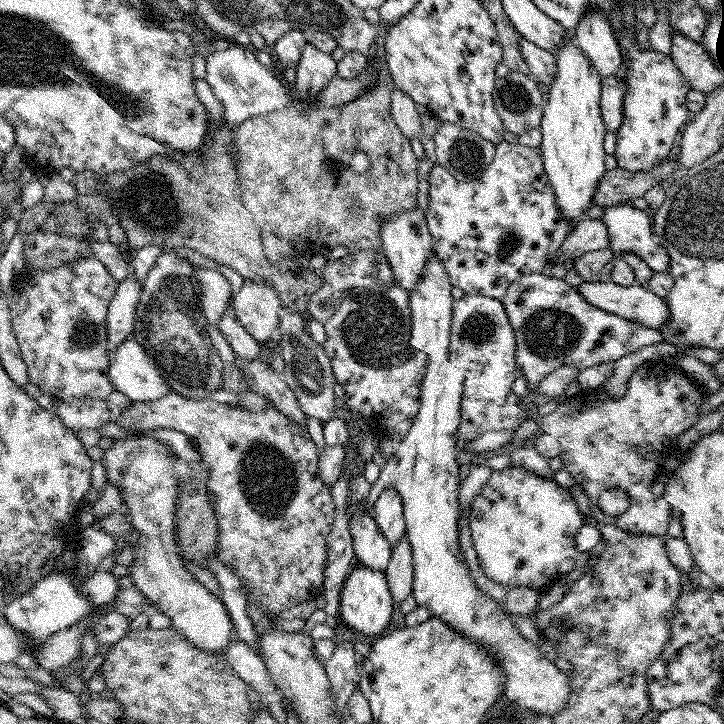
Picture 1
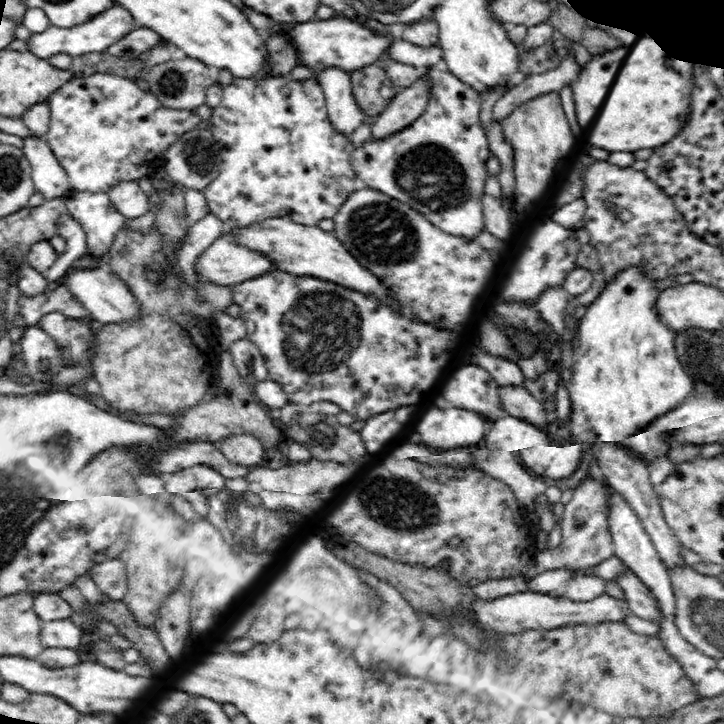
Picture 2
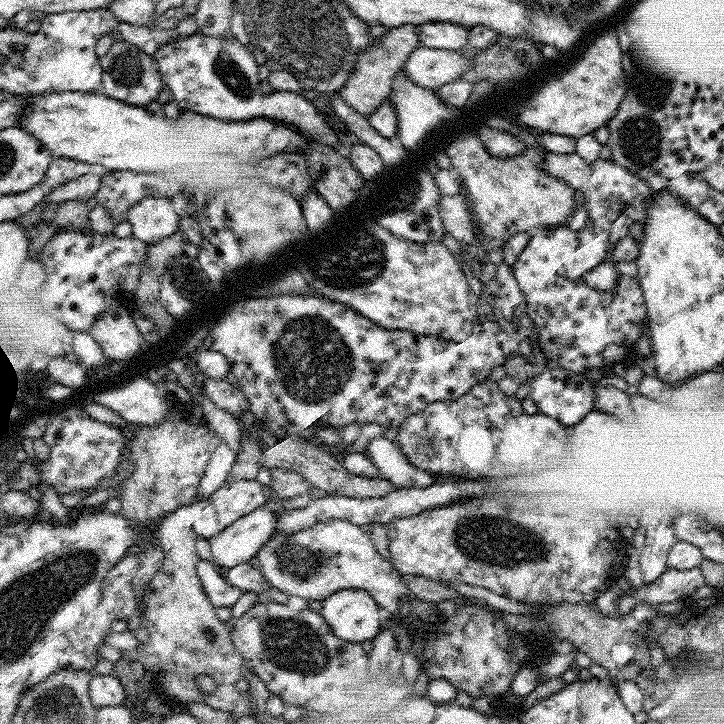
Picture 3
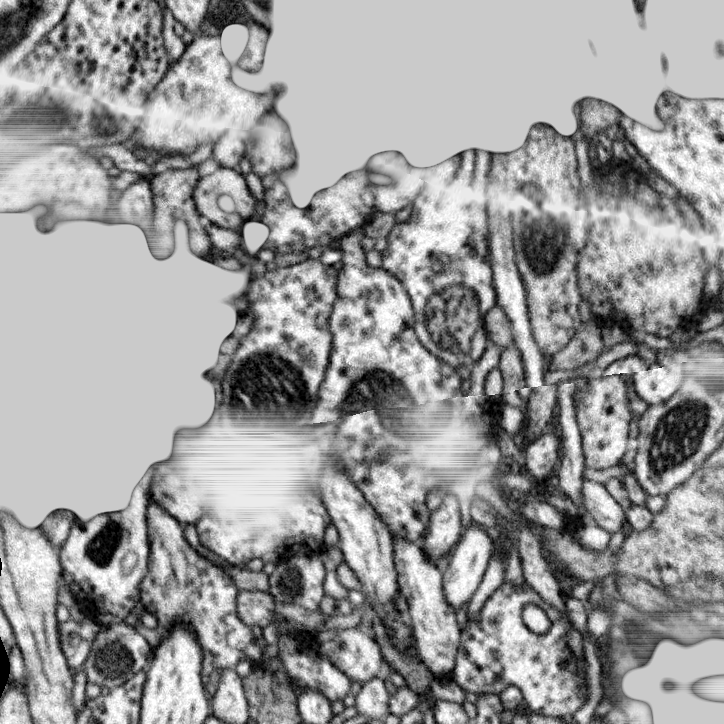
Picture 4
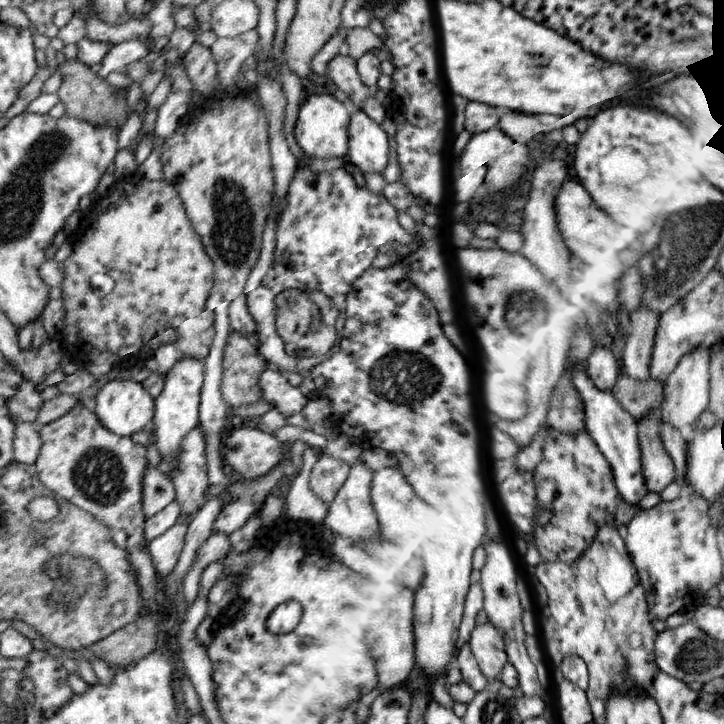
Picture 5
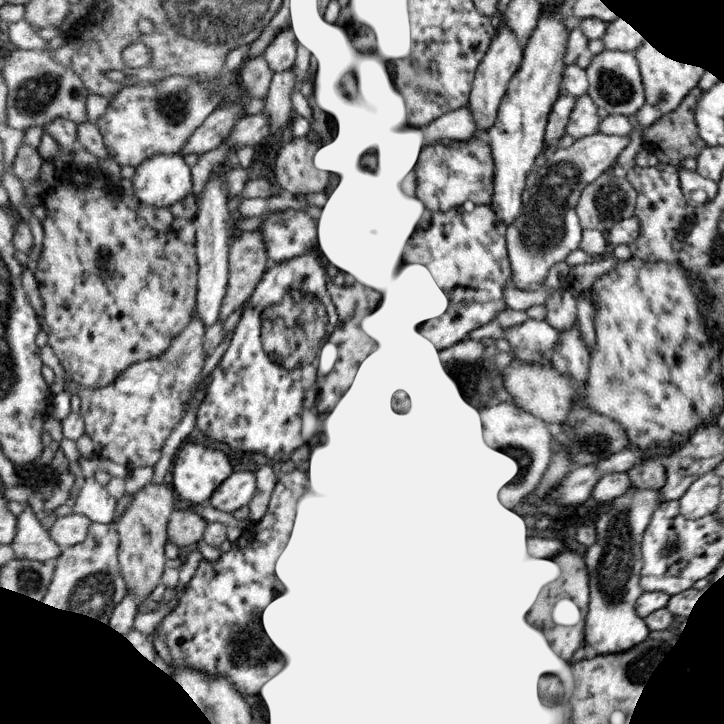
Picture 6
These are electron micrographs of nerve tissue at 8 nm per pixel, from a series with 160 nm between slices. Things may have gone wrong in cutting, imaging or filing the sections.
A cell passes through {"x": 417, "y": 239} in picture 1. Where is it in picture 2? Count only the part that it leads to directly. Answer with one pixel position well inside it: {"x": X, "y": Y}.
{"x": 225, "y": 263}

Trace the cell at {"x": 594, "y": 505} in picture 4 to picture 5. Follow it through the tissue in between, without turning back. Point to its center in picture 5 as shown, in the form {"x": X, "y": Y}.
{"x": 165, "y": 550}

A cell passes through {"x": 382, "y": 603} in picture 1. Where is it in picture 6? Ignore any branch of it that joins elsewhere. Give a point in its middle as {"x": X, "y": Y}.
{"x": 198, "y": 471}

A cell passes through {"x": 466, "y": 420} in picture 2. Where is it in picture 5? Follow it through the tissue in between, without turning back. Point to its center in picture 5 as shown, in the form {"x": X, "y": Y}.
{"x": 330, "y": 242}

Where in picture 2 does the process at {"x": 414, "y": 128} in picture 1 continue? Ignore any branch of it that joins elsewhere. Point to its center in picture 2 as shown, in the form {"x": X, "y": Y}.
{"x": 126, "y": 197}

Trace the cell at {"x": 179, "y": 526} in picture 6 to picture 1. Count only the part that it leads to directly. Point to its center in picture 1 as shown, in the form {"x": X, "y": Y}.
{"x": 399, "y": 574}

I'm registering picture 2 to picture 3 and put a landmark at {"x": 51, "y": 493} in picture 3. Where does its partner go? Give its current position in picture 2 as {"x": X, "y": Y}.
{"x": 28, "y": 378}

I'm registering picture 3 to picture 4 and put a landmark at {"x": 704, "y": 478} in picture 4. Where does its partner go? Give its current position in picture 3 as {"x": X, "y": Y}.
{"x": 243, "y": 669}

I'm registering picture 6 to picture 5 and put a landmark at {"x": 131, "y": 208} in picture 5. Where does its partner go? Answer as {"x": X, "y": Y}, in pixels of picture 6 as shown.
{"x": 87, "y": 343}

